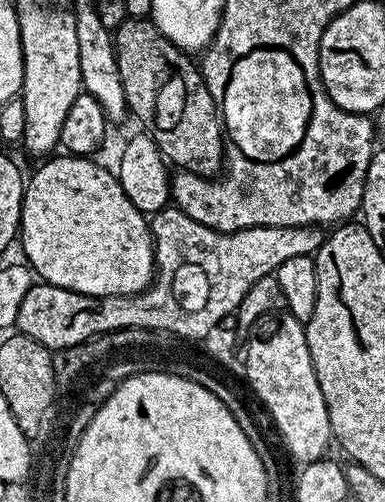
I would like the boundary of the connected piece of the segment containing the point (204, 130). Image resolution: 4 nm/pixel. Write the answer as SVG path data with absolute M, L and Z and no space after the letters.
M129 18L114 31L114 41L118 72L122 76L122 86L131 117L136 117L144 125L141 127L172 166L174 164L176 168L192 176L197 174L197 179L200 180L215 179L226 166L226 135L219 105L208 85L204 83L201 67L197 63L195 66L188 59L191 57L177 48L151 20Z

